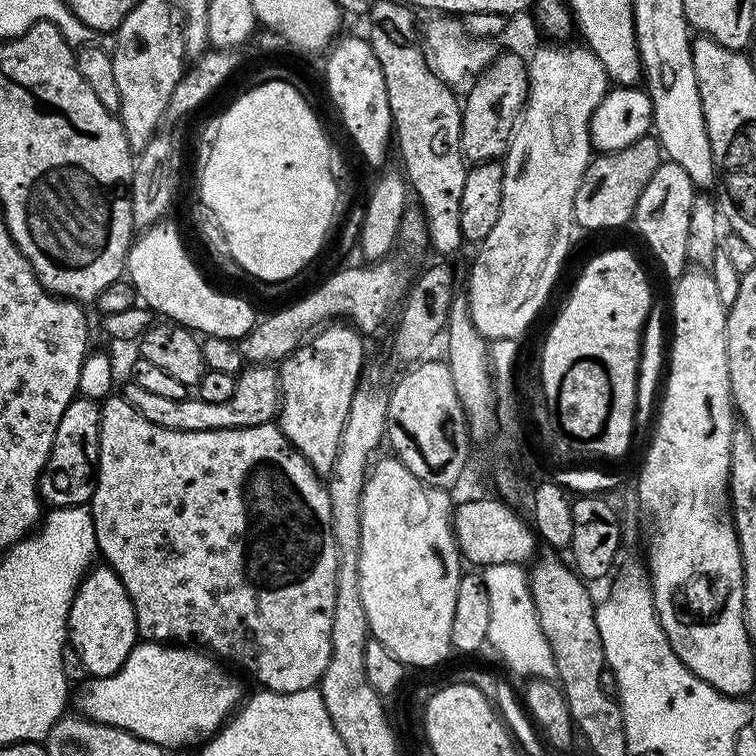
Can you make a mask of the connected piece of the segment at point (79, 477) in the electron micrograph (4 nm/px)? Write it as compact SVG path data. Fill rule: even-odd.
M77 398L66 406L54 434L54 446L40 475L40 498L52 508L78 508L91 501L96 489L96 468L100 465L100 404Z

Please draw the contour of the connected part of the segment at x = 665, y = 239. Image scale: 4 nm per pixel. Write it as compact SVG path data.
M664 160L650 178L650 182L646 184L642 197L638 200L634 226L646 240L649 250L656 255L661 270L666 275L672 276L671 278L683 276L690 264L687 256L687 240L695 195L695 184L690 182L686 170L677 163Z

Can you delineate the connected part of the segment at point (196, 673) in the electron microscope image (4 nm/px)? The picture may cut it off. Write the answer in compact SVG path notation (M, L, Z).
M138 642L118 671L109 676L89 679L83 685L85 688L81 690L80 697L77 700L75 697L74 704L80 707L77 708L79 715L87 720L121 728L165 750L180 748L183 744L199 745L227 724L228 717L241 703L240 684L227 670L207 651L192 646L177 646L172 642Z

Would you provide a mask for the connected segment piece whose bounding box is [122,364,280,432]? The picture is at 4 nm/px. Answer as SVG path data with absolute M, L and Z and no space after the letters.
M254 364L245 367L236 376L234 394L226 398L226 402L206 402L195 395L186 398L166 398L138 386L134 382L122 389L124 401L146 422L154 422L154 426L162 426L166 430L226 430L227 428L249 428L271 424L277 419L280 411L280 373L275 367L267 364Z

